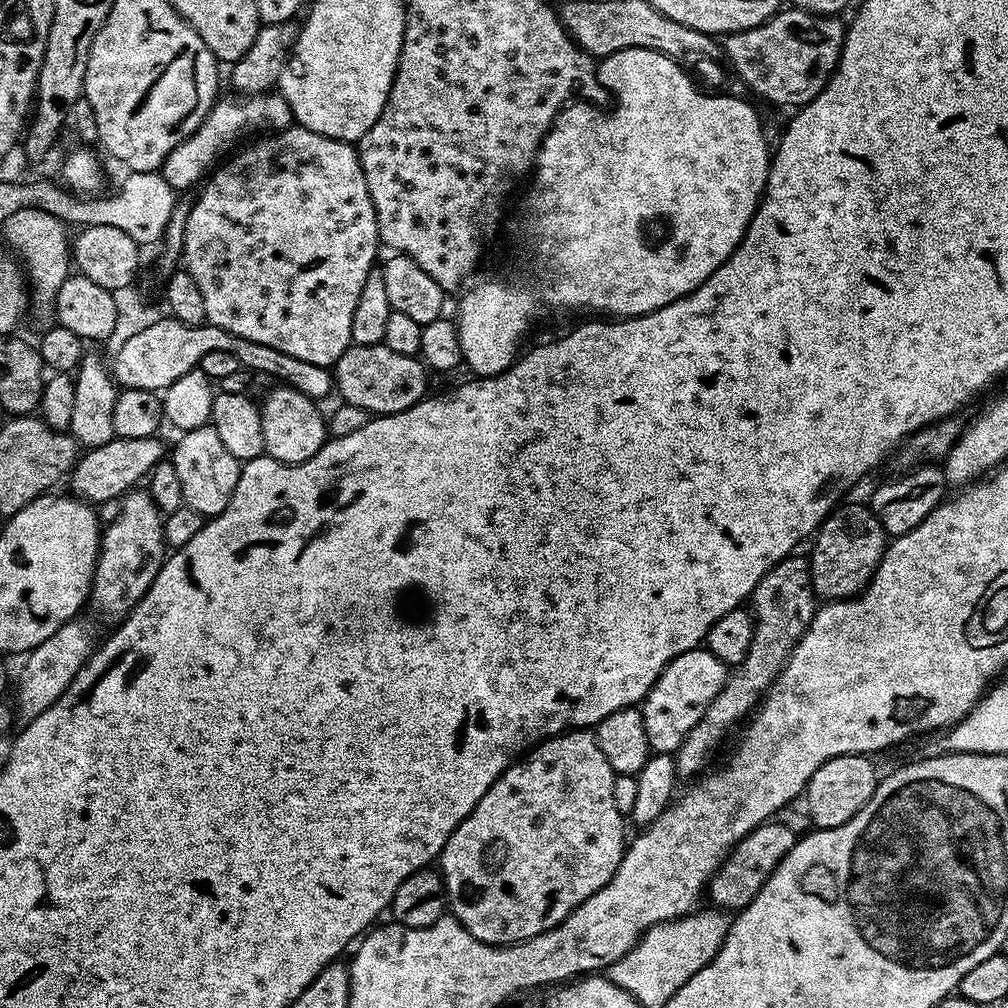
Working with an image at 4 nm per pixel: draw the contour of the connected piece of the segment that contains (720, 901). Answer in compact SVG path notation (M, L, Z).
M765 822L754 829L749 836L742 838L732 847L732 852L724 859L720 869L706 885L707 895L712 895L711 903L721 910L739 910L766 886L770 874L782 862L782 858L795 846L797 833L792 833L784 824Z

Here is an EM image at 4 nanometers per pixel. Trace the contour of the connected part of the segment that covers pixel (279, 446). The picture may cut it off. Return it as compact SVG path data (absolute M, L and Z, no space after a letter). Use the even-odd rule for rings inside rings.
M287 386L276 389L262 400L262 438L264 451L284 464L305 464L326 442L326 416L320 413L317 401Z

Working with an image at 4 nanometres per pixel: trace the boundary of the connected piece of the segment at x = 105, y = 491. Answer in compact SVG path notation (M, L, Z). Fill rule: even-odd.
M159 435L150 438L122 438L106 442L97 448L89 448L77 459L76 465L72 467L70 481L72 480L71 495L77 500L85 501L93 506L108 504L119 501L137 487L136 484L145 479L152 467L159 460L165 459L166 448L160 441Z

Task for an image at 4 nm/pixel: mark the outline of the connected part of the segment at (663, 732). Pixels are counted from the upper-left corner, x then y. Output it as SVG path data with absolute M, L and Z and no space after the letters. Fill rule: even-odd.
M704 646L692 648L686 654L678 654L678 658L671 660L662 670L662 674L658 674L652 689L644 695L640 708L646 726L649 749L653 753L675 754L690 734L690 730L694 730L694 726L698 726L698 722L702 718L702 714L706 714L710 702L714 702L714 698L718 698L718 694L724 689L724 684L727 682L729 675L729 665L723 664L718 658L714 658L714 654L710 654L707 647Z

